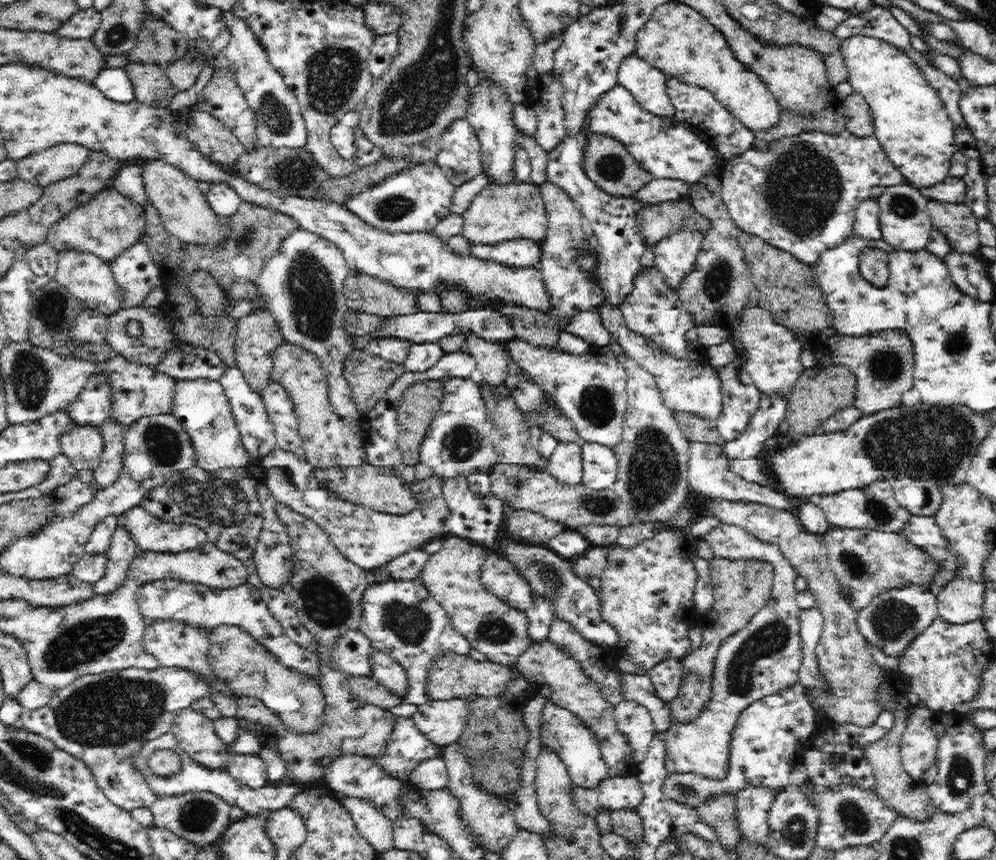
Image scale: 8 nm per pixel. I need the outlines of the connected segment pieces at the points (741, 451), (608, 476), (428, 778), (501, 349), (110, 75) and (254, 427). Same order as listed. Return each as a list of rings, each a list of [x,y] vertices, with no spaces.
[[[761,394],[757,412],[754,412],[748,430],[736,440],[722,443],[727,459],[756,457],[764,442],[779,433],[780,424],[788,412],[789,398],[781,394]]]
[[[582,442],[582,484],[593,490],[611,489],[617,479],[619,460],[610,447]]]
[[[434,757],[420,762],[409,774],[407,781],[426,790],[438,790],[448,784],[448,769],[442,757]]]
[[[474,333],[464,334],[466,346],[470,354],[477,363],[475,377],[484,382],[484,385],[499,386],[505,384],[508,376],[507,348],[504,343],[488,341]]]
[[[120,66],[102,70],[93,84],[106,97],[110,97],[110,100],[115,100],[119,103],[130,103],[135,100],[134,85],[130,81],[128,73]]]
[[[228,367],[219,382],[224,388],[226,397],[232,407],[235,424],[241,435],[241,444],[244,445],[244,448],[251,456],[258,459],[270,454],[270,452],[277,448],[277,440],[275,429],[268,417],[261,395],[252,390],[248,383],[246,383],[243,373],[237,367]]]

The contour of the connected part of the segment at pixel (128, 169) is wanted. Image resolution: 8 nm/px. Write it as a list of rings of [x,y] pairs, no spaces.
[[[139,160],[125,163],[110,182],[110,188],[116,189],[122,195],[134,200],[134,203],[146,206],[149,204],[144,179],[142,179],[142,167]]]

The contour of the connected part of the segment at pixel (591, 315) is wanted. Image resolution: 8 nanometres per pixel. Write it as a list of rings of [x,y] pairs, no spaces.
[[[597,306],[586,309],[584,312],[579,312],[570,320],[568,326],[559,330],[568,331],[576,336],[582,337],[586,342],[589,342],[600,347],[610,344],[610,331],[606,329],[602,323],[602,314],[598,311]]]

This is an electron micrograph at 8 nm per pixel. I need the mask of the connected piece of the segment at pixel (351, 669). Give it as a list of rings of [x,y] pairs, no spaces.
[[[360,628],[338,636],[329,648],[331,667],[351,676],[372,676],[371,652],[373,651],[368,638]]]

